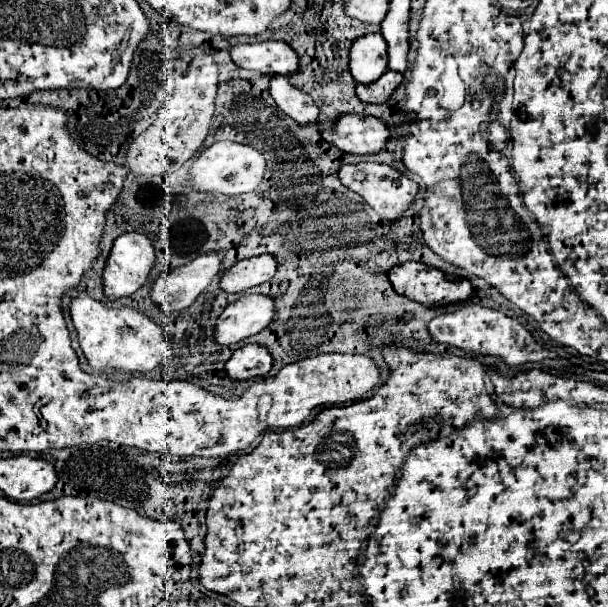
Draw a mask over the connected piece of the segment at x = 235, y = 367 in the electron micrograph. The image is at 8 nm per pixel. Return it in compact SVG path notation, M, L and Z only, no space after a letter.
M247 343L239 347L233 357L227 361L225 371L233 379L253 379L267 375L273 367L273 357L261 345Z

